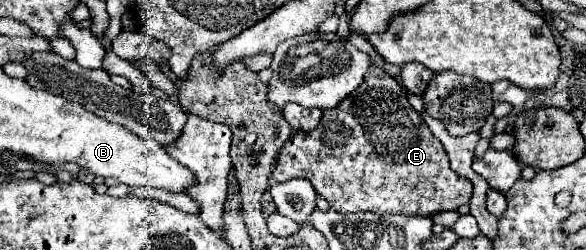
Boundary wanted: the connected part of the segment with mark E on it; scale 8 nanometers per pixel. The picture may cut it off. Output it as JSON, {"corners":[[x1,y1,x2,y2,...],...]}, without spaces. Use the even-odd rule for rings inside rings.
{"corners":[[371,66,365,82,339,108,325,110,313,132,295,132,277,156,273,180,307,178,333,210,431,216,469,204,473,184,449,168,443,144,411,108,397,80]]}

